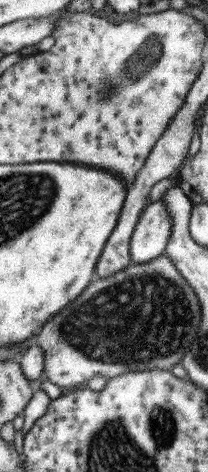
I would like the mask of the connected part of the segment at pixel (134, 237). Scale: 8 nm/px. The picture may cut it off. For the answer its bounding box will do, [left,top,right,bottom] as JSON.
[128,202,171,263]

